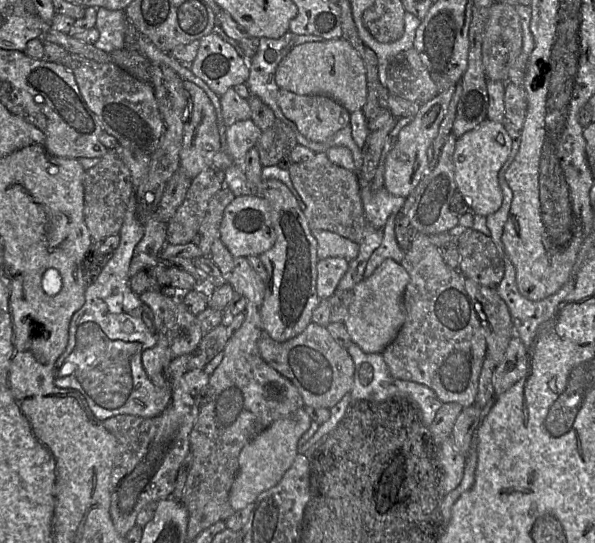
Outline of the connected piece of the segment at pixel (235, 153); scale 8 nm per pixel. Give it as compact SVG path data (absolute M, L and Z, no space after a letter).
M250 119L234 123L226 128L227 153L234 161L242 161L246 153L255 147L262 131Z

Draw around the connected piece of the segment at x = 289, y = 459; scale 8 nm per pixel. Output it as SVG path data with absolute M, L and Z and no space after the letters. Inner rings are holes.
M299 408L292 418L274 421L240 452L239 471L231 486L229 502L235 511L254 503L259 494L275 486L298 455L299 438L309 429L312 419Z

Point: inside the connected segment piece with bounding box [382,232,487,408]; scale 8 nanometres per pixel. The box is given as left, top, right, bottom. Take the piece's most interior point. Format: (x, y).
(441, 344)

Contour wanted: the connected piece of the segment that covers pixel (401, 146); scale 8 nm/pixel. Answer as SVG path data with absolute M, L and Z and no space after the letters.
M455 85L438 94L421 105L412 122L399 133L396 144L389 152L385 162L384 187L394 196L408 197L422 180L428 170L427 150L438 135L439 126L447 112L449 103L455 93Z

